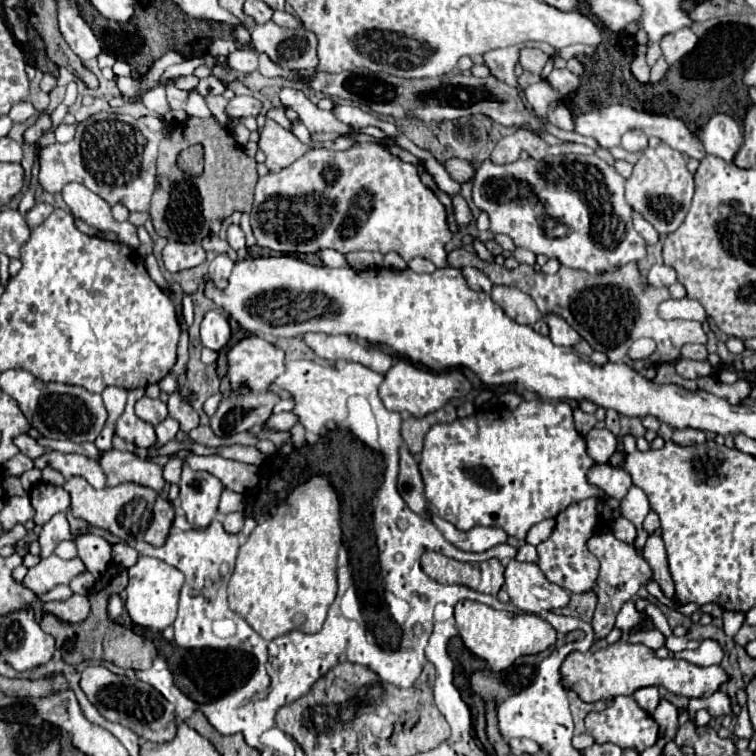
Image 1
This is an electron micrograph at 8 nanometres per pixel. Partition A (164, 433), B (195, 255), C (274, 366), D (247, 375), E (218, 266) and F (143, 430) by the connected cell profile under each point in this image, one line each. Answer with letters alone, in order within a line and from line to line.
A
B
C D
E
F

